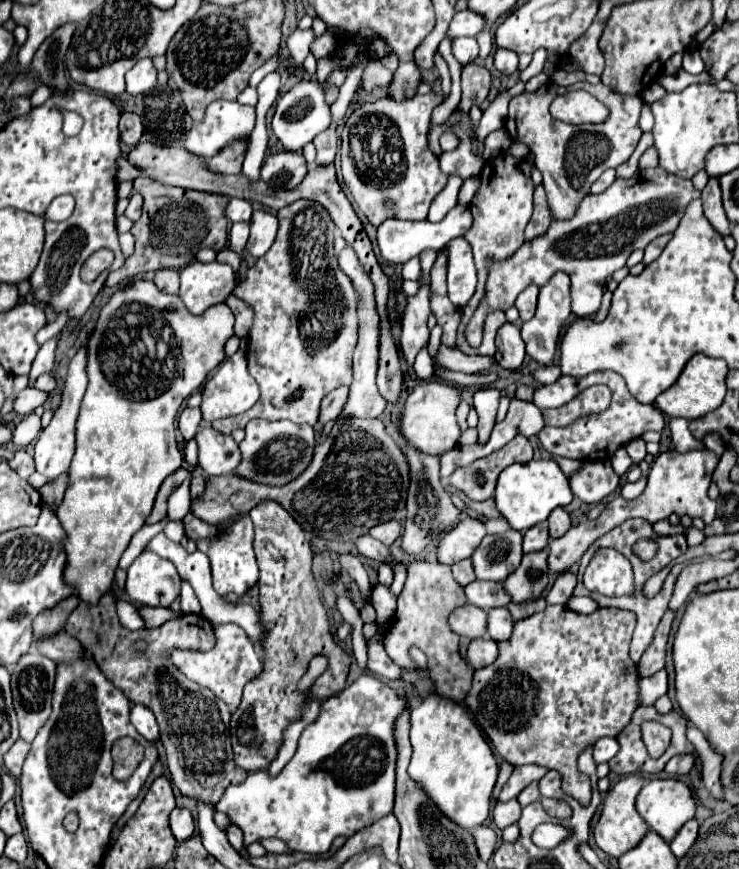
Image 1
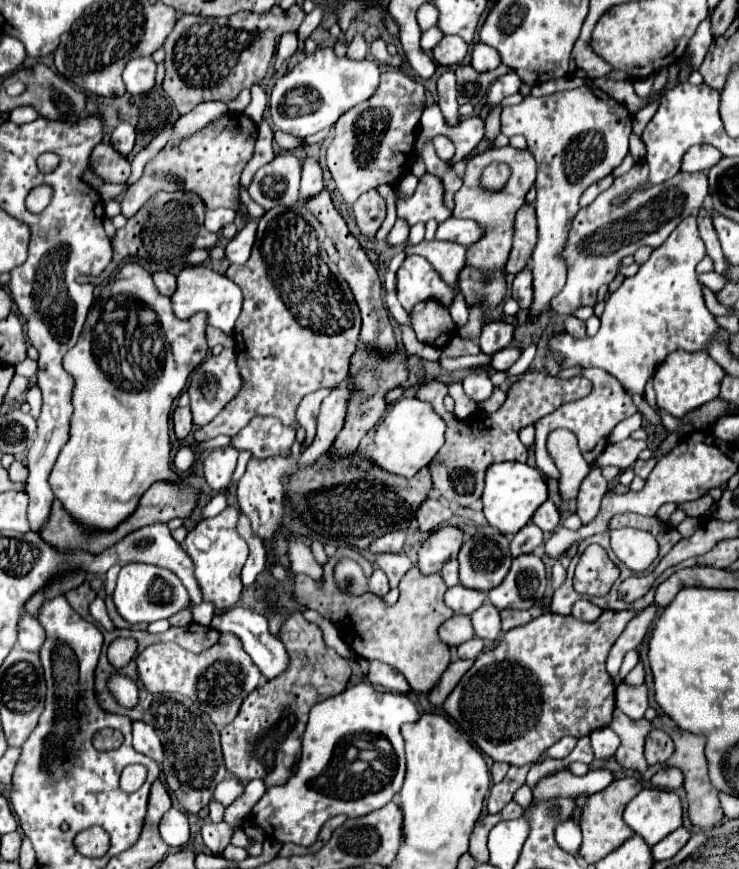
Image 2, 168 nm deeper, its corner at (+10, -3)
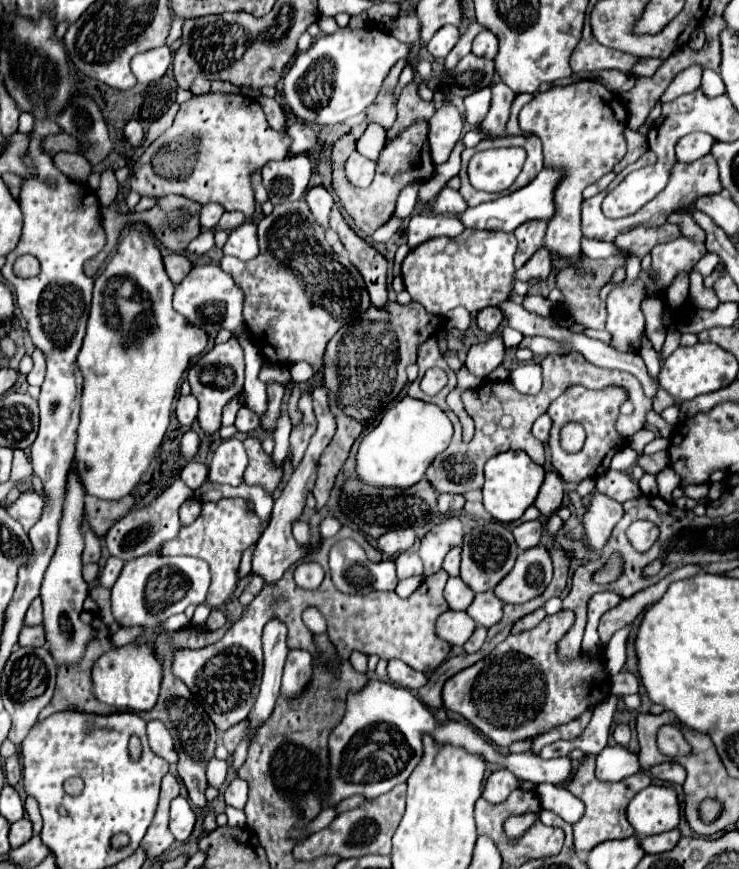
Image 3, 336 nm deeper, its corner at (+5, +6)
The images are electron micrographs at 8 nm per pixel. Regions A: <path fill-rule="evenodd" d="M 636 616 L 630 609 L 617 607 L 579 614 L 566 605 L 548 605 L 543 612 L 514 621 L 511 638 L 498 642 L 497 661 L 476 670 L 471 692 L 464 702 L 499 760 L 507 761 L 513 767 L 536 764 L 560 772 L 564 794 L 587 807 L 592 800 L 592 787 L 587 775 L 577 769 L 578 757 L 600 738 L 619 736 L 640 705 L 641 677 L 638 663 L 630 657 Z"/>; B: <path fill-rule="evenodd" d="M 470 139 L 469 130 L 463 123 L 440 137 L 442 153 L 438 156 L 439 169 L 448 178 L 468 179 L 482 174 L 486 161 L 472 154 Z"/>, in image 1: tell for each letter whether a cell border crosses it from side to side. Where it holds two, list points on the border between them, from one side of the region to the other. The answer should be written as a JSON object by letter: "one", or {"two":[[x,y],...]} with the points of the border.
{"A":"one","B":{"two":[[453,131],[458,135],[459,142],[457,147],[450,151],[442,152]]}}

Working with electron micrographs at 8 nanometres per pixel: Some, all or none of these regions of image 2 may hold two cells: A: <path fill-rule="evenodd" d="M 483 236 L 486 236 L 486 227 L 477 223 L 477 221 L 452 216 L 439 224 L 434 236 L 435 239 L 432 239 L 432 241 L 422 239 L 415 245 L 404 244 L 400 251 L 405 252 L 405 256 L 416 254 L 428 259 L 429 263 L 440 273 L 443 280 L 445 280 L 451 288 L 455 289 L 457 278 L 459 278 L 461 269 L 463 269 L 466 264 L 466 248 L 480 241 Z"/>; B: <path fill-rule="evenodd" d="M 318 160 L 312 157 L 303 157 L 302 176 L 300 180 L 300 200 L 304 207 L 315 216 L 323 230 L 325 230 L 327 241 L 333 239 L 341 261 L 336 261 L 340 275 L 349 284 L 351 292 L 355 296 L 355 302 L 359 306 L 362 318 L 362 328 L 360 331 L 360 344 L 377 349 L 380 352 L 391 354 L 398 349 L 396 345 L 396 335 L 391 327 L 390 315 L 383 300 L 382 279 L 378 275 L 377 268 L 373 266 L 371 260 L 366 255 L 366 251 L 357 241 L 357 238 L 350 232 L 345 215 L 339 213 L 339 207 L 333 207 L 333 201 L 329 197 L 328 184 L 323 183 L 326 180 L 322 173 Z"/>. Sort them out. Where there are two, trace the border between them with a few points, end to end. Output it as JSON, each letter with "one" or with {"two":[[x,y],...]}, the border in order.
{"A":{"two":[[435,238],[459,242],[465,248]]},"B":{"two":[[326,188],[314,196],[302,202]]}}

